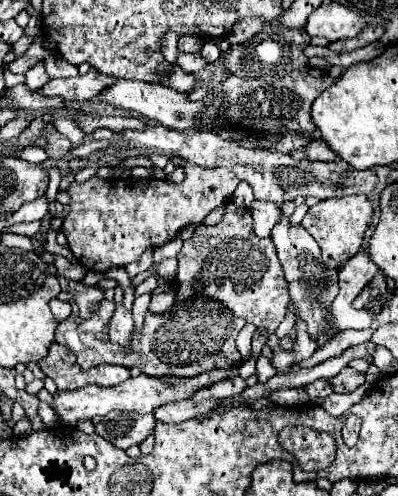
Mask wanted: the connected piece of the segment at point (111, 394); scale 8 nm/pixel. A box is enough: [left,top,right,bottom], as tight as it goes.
[53,370,237,426]

